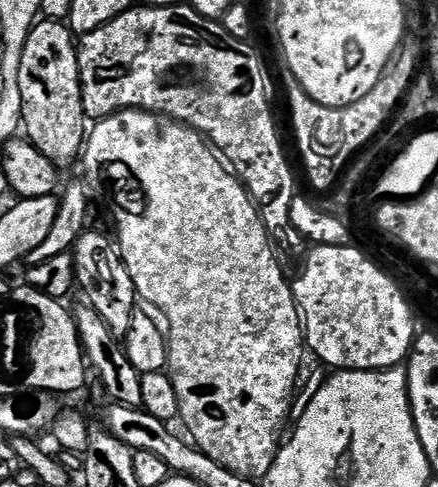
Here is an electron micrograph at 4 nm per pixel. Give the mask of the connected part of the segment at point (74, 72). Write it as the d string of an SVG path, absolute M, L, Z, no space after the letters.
M45 18L41 21L38 21L34 28L31 29L29 38L26 40L26 46L23 53L23 62L17 69L17 76L19 76L19 84L17 84L17 90L22 94L22 125L26 137L31 141L31 144L34 145L35 148L41 150L41 152L45 154L45 156L48 157L49 160L53 162L57 168L65 170L65 167L71 165L74 160L76 163L76 160L82 153L82 149L87 137L87 125L85 126L85 123L87 123L87 117L84 114L83 90L80 86L79 51L76 48L75 36L70 27L66 23L57 20L49 20Z

